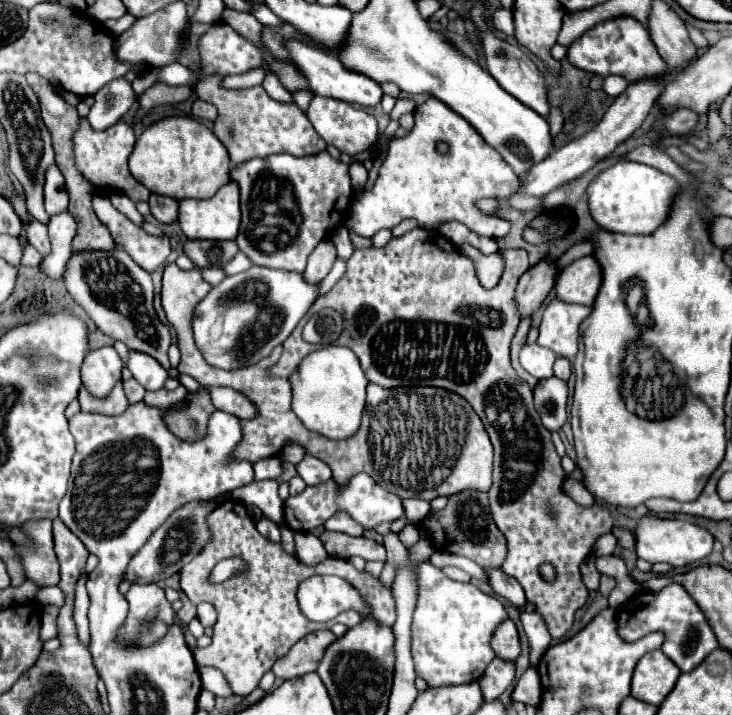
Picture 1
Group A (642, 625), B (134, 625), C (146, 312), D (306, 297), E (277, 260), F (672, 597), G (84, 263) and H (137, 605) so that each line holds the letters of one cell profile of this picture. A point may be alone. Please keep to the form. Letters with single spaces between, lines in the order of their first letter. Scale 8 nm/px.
A F
B H
C G
D
E

